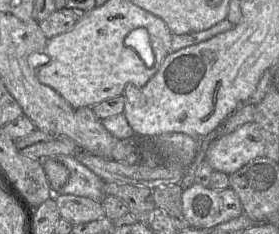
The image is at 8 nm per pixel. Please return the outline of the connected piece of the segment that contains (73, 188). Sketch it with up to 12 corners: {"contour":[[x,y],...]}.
{"contour":[[56,155],[69,171],[67,183],[54,194],[98,202],[105,182],[75,157]]}

